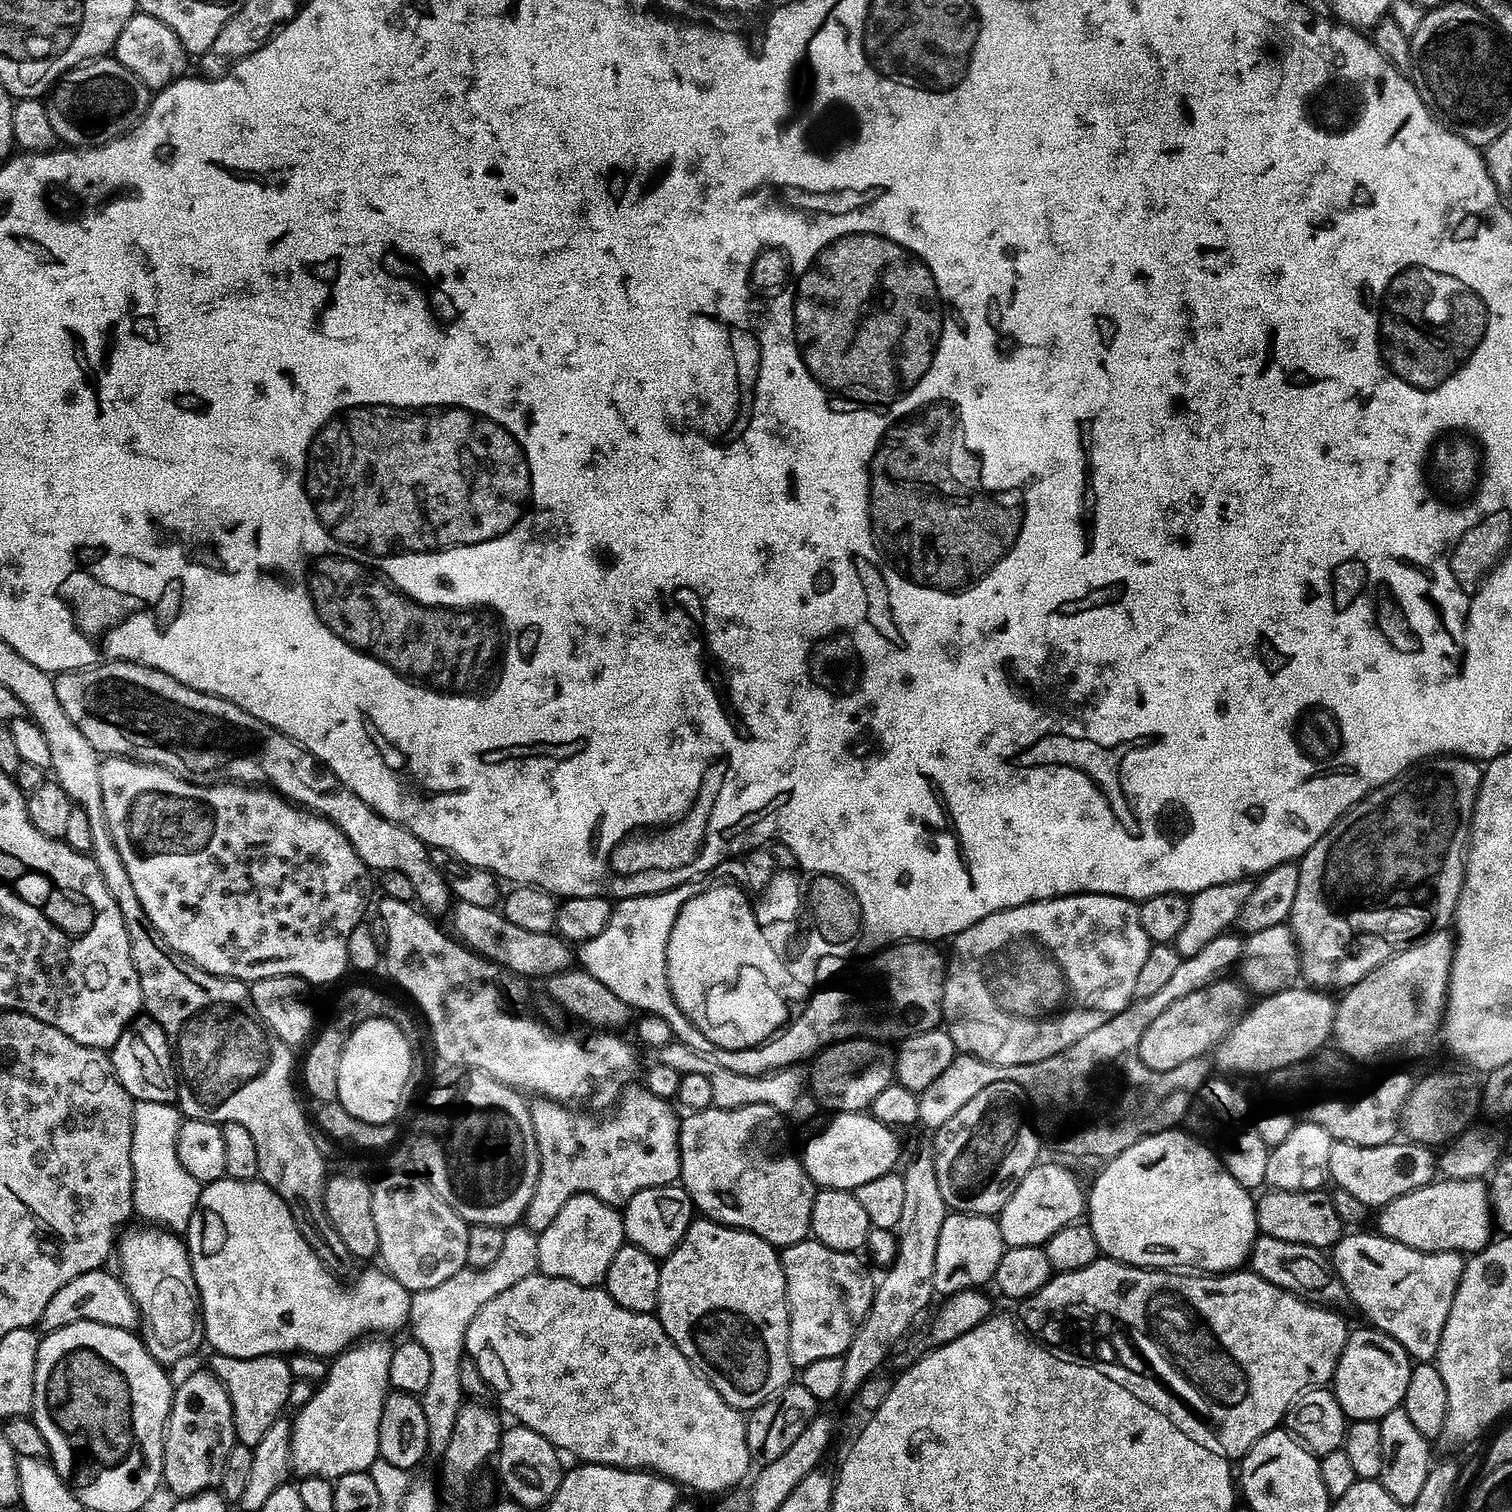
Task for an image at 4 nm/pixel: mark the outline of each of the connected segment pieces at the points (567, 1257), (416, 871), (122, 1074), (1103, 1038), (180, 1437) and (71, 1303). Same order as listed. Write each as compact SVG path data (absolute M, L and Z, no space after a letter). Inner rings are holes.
M583 1192L577 1196L571 1196L562 1206L562 1210L558 1210L558 1218L554 1218L554 1222L550 1222L550 1226L546 1226L546 1230L539 1233L536 1241L538 1268L545 1276L557 1276L575 1284L596 1286L603 1281L605 1274L608 1273L610 1262L614 1262L614 1254L618 1254L618 1250L625 1242L623 1215L613 1205Z
M105 659L90 668L78 668L75 672L57 672L54 676L54 694L66 710L66 718L86 734L86 739L94 750L105 757L123 756L141 762L155 762L182 780L193 782L231 782L249 786L263 786L277 792L285 800L317 816L324 816L354 846L358 858L369 870L398 870L410 878L414 886L414 900L425 913L447 913L450 908L450 889L444 875L438 871L428 845L410 834L402 825L390 822L379 816L358 794L354 794L333 772L329 772L320 761L315 760L301 744L290 739L277 728L262 723L254 714L234 706L226 698L206 694L170 678L157 668L135 664L129 660Z
M137 1018L129 1024L118 1042L110 1049L112 1069L118 1082L125 1088L133 1101L162 1102L172 1104L178 1096L178 1072L174 1067L172 1045L164 1027L151 1018Z
M1231 931L1224 932L1218 938L1214 938L1214 942L1206 942L1206 946L1202 946L1202 950L1198 950L1198 954L1194 954L1193 956L1183 957L1183 959L1181 959L1180 961L1180 965L1178 966L1177 972L1174 975L1172 975L1172 977L1166 982L1166 986L1160 987L1158 991L1156 991L1154 994L1150 994L1149 996L1142 996L1142 997L1133 999L1132 1003L1129 1004L1128 1007L1123 1008L1122 1011L1119 1012L1118 1014L1114 1014L1114 1018L1110 1018L1106 1022L1102 1022L1102 1026L1098 1026L1098 1030L1090 1030L1090 1034L1086 1034L1082 1038L1078 1038L1078 1042L1074 1042L1066 1050L1062 1050L1058 1054L1054 1054L1050 1058L1046 1058L1042 1062L1034 1062L1033 1064L1015 1064L1014 1066L1002 1066L1001 1064L991 1064L990 1062L986 1062L985 1060L979 1060L977 1056L969 1056L967 1054L958 1054L954 1058L954 1062L950 1062L950 1066L946 1066L946 1070L942 1070L942 1078L938 1078L938 1084L946 1084L946 1116L948 1116L949 1118L954 1118L954 1114L958 1114L958 1110L962 1110L962 1106L966 1106L966 1102L970 1102L970 1098L974 1098L974 1094L978 1094L978 1090L982 1090L986 1086L990 1086L991 1084L993 1084L994 1082L998 1082L999 1080L1009 1080L1010 1082L1014 1082L1015 1084L1021 1084L1025 1092L1028 1093L1028 1099L1030 1101L1031 1107L1034 1109L1035 1115L1038 1117L1038 1120L1039 1120L1038 1115L1040 1115L1041 1121L1039 1120L1039 1123L1042 1125L1042 1128L1043 1128L1042 1123L1044 1123L1044 1128L1046 1131L1048 1131L1049 1142L1052 1143L1053 1146L1056 1147L1058 1151L1068 1152L1074 1156L1104 1156L1103 1158L1111 1158L1111 1157L1116 1156L1122 1150L1126 1150L1127 1148L1129 1148L1129 1146L1131 1146L1134 1142L1138 1142L1143 1136L1148 1136L1149 1134L1151 1134L1151 1132L1162 1132L1164 1131L1165 1128L1170 1128L1170 1127L1179 1125L1181 1121L1183 1121L1185 1117L1187 1117L1188 1107L1192 1104L1192 1099L1194 1099L1194 1097L1196 1096L1196 1091L1198 1091L1200 1087L1204 1085L1205 1080L1209 1079L1210 1071L1208 1072L1208 1064L1206 1062L1207 1059L1201 1058L1199 1060L1191 1060L1190 1062L1182 1062L1182 1066L1178 1066L1174 1070L1166 1070L1165 1072L1159 1072L1158 1070L1150 1070L1150 1066L1146 1066L1146 1062L1142 1062L1142 1058L1138 1058L1138 1046L1142 1042L1142 1034L1146 1030L1146 1026L1150 1022L1154 1022L1154 1018L1158 1018L1158 1014L1162 1014L1162 1010L1166 1010L1166 1006L1170 1006L1170 1002L1174 1002L1178 998L1182 998L1186 994L1190 994L1191 992L1193 992L1194 990L1198 990L1199 988L1205 988L1206 986L1210 986L1211 984L1213 984L1215 980L1225 979L1225 977L1227 977L1229 973L1231 973L1228 971L1230 971L1231 968L1233 971L1233 969L1235 969L1237 965L1239 965L1241 955L1244 951L1244 940L1241 939L1239 935L1236 935L1237 937L1232 936L1232 935L1233 933Z
M208 1370L190 1373L181 1384L175 1385L168 1420L164 1424L163 1487L168 1487L176 1498L215 1489L235 1443L237 1438L232 1403L223 1380Z
M97 1270L70 1278L70 1282L66 1282L66 1286L62 1286L62 1290L58 1290L54 1298L50 1298L38 1328L41 1333L47 1334L83 1320L132 1330L140 1324L140 1311L119 1275L111 1276L108 1270Z

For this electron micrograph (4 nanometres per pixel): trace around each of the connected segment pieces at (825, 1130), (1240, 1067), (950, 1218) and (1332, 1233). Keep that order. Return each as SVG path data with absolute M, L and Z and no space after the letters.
M867 1111L837 1112L829 1117L805 1142L802 1151L802 1163L813 1184L820 1188L854 1190L873 1178L882 1178L882 1174L901 1163L900 1140L896 1137L899 1135L889 1125L878 1122Z
M1293 986L1269 996L1260 996L1257 999L1257 1004L1255 1001L1248 1011L1240 1017L1237 1024L1224 1035L1223 1040L1216 1045L1214 1057L1216 1056L1217 1066L1221 1068L1217 1069L1224 1074L1232 1074L1228 1072L1242 1072L1238 1074L1268 1072L1268 1074L1274 1074L1279 1068L1285 1068L1291 1064L1298 1064L1301 1060L1315 1057L1325 1047L1323 1044L1329 1043L1332 1035L1332 1023L1334 1022L1337 1001L1331 1000L1328 996L1331 995L1327 991L1307 986Z
M949 1211L942 1222L942 1230L938 1230L938 1250L934 1254L934 1278L932 1287L937 1293L951 1294L967 1288L980 1288L991 1281L998 1270L998 1261L1005 1250L999 1219L990 1216L979 1216L973 1212Z
M1274 1188L1260 1194L1256 1200L1256 1226L1263 1235L1325 1250L1331 1249L1340 1240L1342 1225L1338 1210L1334 1210L1334 1202L1327 1191L1291 1192Z

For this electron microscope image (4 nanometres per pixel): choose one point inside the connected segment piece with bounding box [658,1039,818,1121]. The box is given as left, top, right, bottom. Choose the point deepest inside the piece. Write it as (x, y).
(788, 1090)

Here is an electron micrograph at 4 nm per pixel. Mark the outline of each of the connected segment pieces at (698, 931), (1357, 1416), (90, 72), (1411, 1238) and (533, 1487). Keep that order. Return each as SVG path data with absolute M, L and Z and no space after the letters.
M724 882L697 891L677 914L666 946L666 978L674 1002L690 1022L717 1048L752 1048L775 1036L790 1016L790 1005L778 983L772 950L764 944L766 934L758 930L749 897Z
M1365 1326L1357 1330L1349 1331L1348 1341L1342 1350L1342 1354L1336 1363L1336 1372L1330 1381L1331 1387L1336 1393L1336 1401L1342 1406L1345 1417L1353 1420L1383 1421L1383 1416L1388 1416L1392 1411L1399 1409L1404 1402L1406 1394L1406 1382L1410 1382L1413 1361L1408 1351L1400 1345L1394 1337L1388 1336L1373 1326Z
M93 58L69 68L52 85L46 103L57 141L90 148L121 136L137 123L149 106L150 89L117 59Z
M1480 1178L1433 1179L1430 1184L1418 1186L1386 1202L1375 1216L1374 1228L1377 1233L1394 1242L1404 1243L1416 1251L1475 1254L1490 1243L1490 1237L1493 1235L1491 1232L1494 1232L1490 1188Z
M523 1426L505 1427L500 1433L500 1451L494 1464L500 1467L500 1480L504 1483L507 1499L519 1504L521 1509L543 1509L558 1490L562 1467L561 1453L542 1434Z

